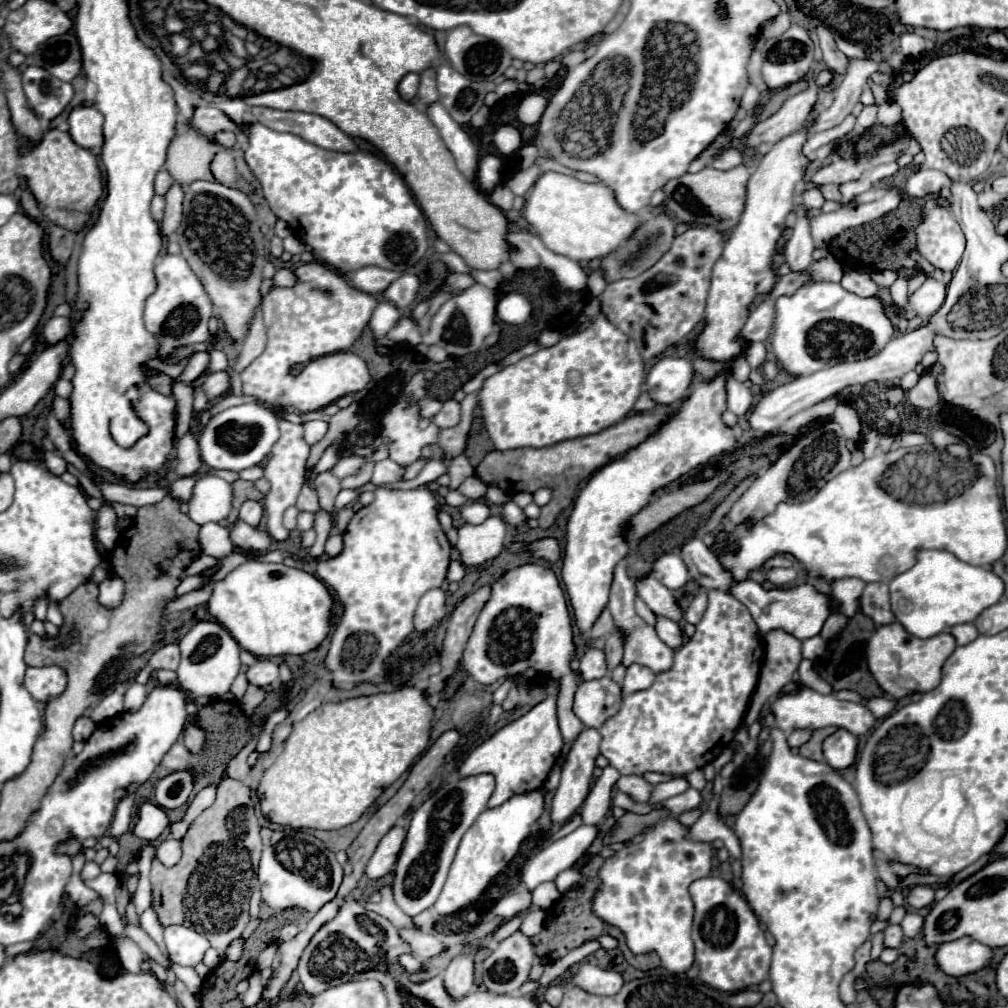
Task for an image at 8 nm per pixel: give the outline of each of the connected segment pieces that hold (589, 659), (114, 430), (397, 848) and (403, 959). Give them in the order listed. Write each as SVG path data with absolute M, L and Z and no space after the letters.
M589 649L581 657L579 671L581 671L583 679L599 679L599 677L605 677L609 673L607 661L605 661L605 653L601 649Z
M127 407L111 419L111 435L123 447L133 445L139 437L143 437L143 433L147 433L147 427L133 415L131 407Z
M390 830L381 839L379 845L377 845L377 851L373 853L373 857L371 857L371 861L367 863L367 869L365 869L369 879L379 879L379 877L383 877L391 871L391 867L399 859L404 840L403 831L400 832L400 830Z
M403 953L403 955L399 955L399 961L397 961L397 963L403 967L403 971L405 971L407 975L413 975L413 973L423 971L423 963L421 963L413 953Z

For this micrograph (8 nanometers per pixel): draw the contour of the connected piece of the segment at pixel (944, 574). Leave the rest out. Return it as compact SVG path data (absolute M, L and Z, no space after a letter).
M919 551L915 565L891 583L891 609L909 635L927 639L945 629L971 623L975 617L1003 597L1003 581L985 567L959 561L947 551Z

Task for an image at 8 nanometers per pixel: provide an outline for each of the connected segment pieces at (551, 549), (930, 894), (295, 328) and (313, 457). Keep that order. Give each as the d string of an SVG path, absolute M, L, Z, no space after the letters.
M541 539L527 545L533 551L535 559L545 559L547 563L555 563L559 559L559 545L555 539Z
M915 885L909 889L905 901L915 907L915 909L923 909L923 907L929 907L933 901L935 901L935 889L931 885Z
M311 261L299 265L295 275L297 283L293 287L271 289L263 297L267 347L255 359L255 363L245 367L241 373L243 393L265 399L275 409L289 405L283 401L283 389L287 389L287 385L281 385L281 381L287 381L285 375L289 369L299 363L309 363L315 357L351 347L369 323L373 309L377 307L377 299L373 295L351 287L343 277L339 277L323 263Z
M351 403L351 407L337 411L337 415L333 415L333 417L329 419L329 431L325 433L325 437L323 437L319 443L315 443L315 445L311 447L311 455L309 455L309 459L307 459L305 479L309 479L309 477L313 475L313 467L315 467L317 461L321 459L323 451L325 451L337 437L343 437L343 435L351 433L351 431L357 427L357 423L359 423L357 403Z

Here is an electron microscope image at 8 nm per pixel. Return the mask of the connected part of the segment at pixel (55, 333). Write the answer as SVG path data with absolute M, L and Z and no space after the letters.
M51 317L47 321L47 325L43 327L43 337L49 345L55 345L69 335L69 329L71 329L71 319L69 317Z

